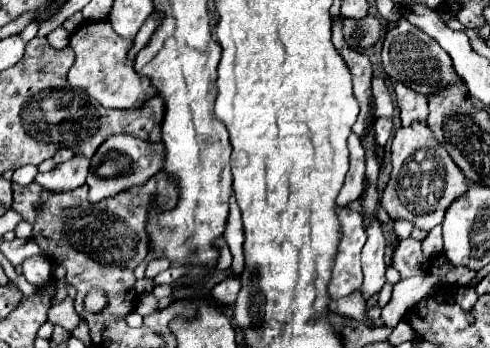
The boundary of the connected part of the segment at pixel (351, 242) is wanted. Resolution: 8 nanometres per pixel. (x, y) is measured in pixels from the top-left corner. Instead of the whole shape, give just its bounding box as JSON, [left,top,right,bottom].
[330,207,366,299]

